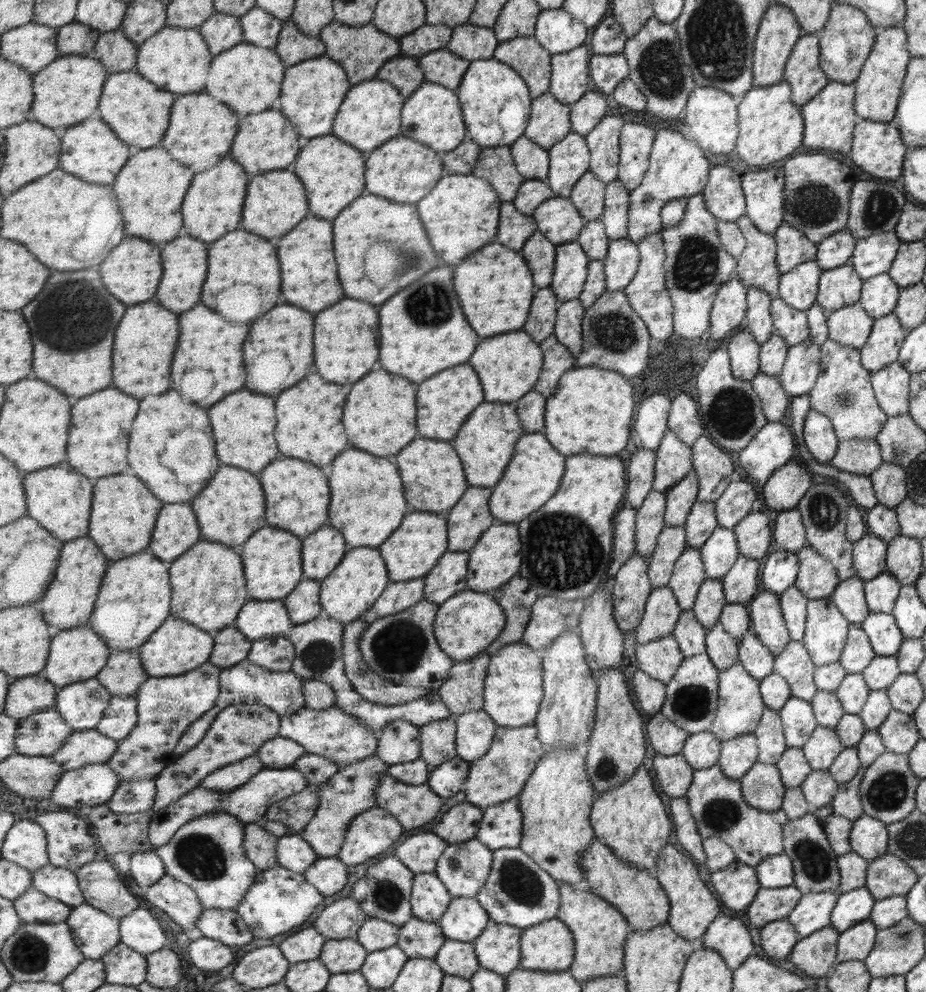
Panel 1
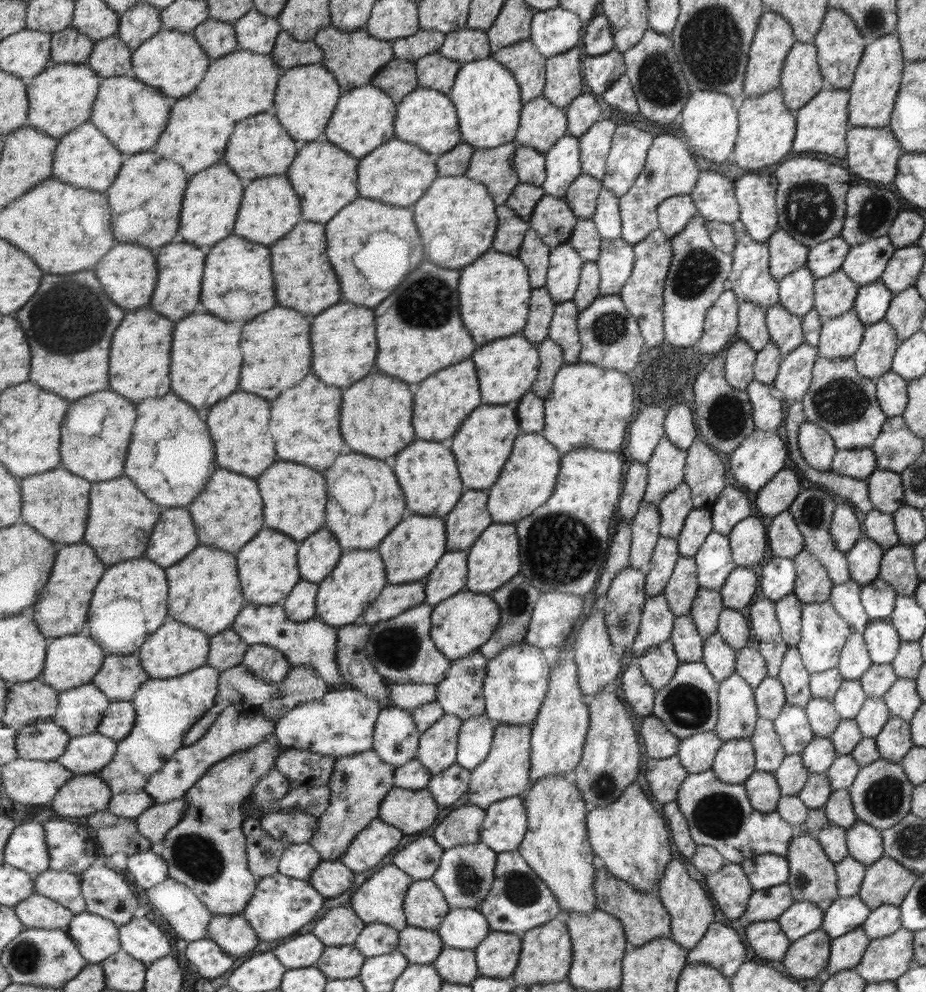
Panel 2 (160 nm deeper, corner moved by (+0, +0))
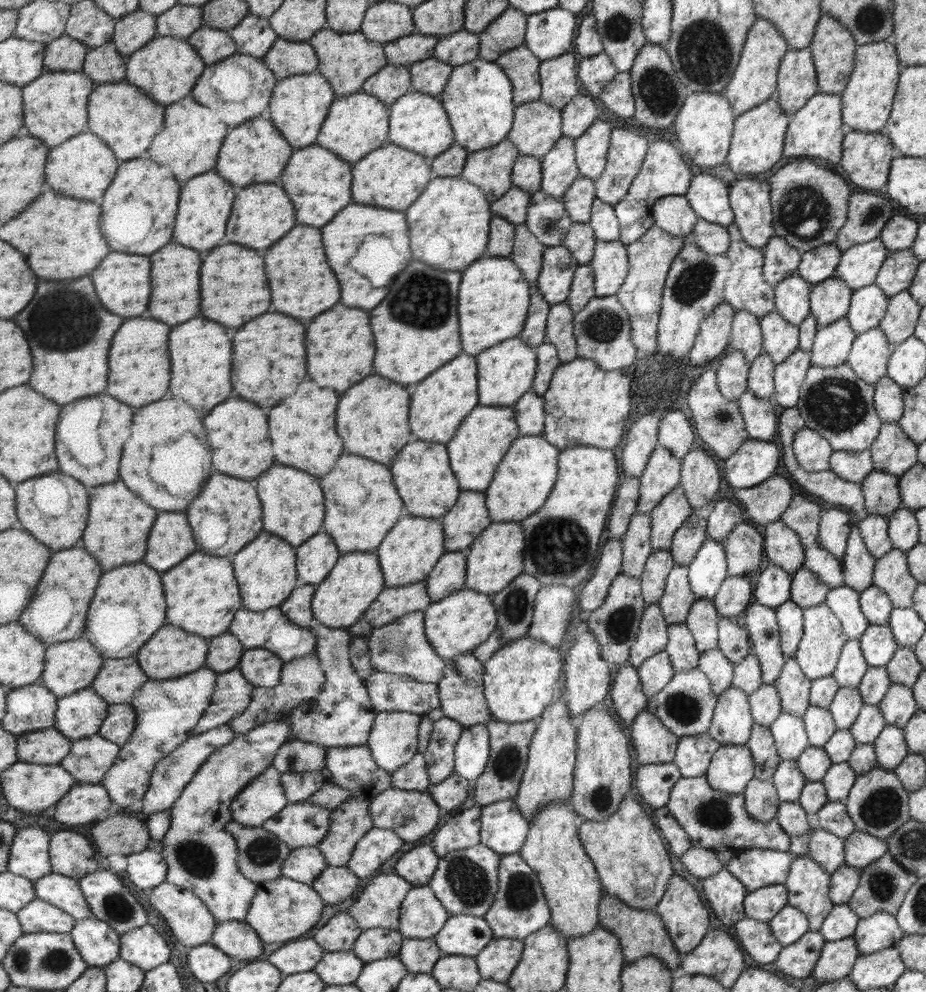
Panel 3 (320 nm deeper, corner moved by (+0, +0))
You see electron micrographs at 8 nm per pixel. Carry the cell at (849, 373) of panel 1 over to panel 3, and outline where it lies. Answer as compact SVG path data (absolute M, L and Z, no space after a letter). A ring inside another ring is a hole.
M846 362L827 368L809 365L795 408L805 427L825 438L833 451L862 452L868 450L880 430L881 421L872 402L873 388L857 378Z

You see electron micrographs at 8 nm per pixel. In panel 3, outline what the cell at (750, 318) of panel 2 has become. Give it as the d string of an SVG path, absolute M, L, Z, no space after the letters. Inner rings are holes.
M737 310L732 326L730 345L744 354L749 363L763 352L763 339L760 333L759 317L746 310Z

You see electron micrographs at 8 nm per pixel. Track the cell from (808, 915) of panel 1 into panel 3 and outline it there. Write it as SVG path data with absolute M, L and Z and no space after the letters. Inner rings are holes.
M785 906L780 913L777 913L775 917L771 917L771 920L768 920L767 923L777 943L785 948L798 941L805 932L808 932L806 918L803 913L797 911L797 908Z

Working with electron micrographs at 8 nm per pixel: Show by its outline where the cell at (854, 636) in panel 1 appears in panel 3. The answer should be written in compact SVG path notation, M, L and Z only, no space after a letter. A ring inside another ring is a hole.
M847 639L841 647L835 668L833 679L839 687L849 686L856 688L860 684L868 664L865 662L857 639Z

